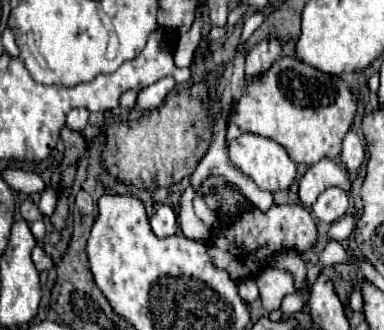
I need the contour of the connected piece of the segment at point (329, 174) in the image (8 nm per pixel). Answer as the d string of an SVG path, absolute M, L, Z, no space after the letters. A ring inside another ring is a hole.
M323 158L321 162L313 164L301 178L299 198L301 198L303 206L311 208L315 204L317 196L331 186L339 186L341 190L351 192L351 178L349 178L349 172L343 170L343 164Z

